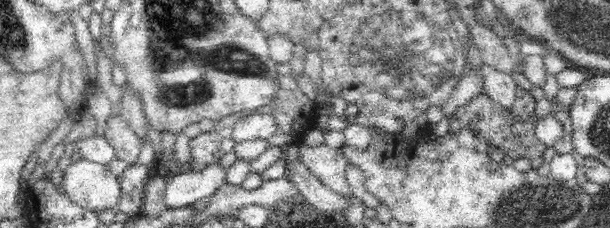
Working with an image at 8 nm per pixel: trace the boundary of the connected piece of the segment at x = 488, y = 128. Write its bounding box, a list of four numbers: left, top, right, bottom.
[449,86,546,160]

